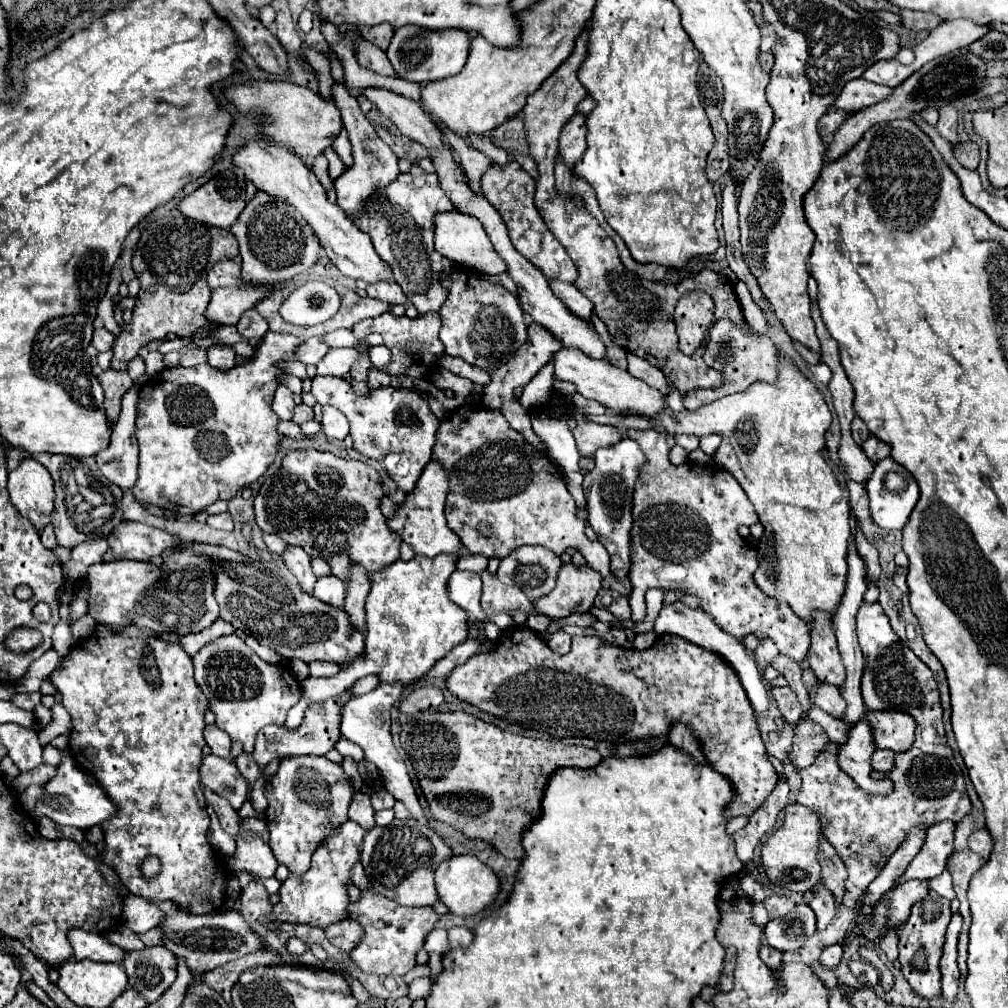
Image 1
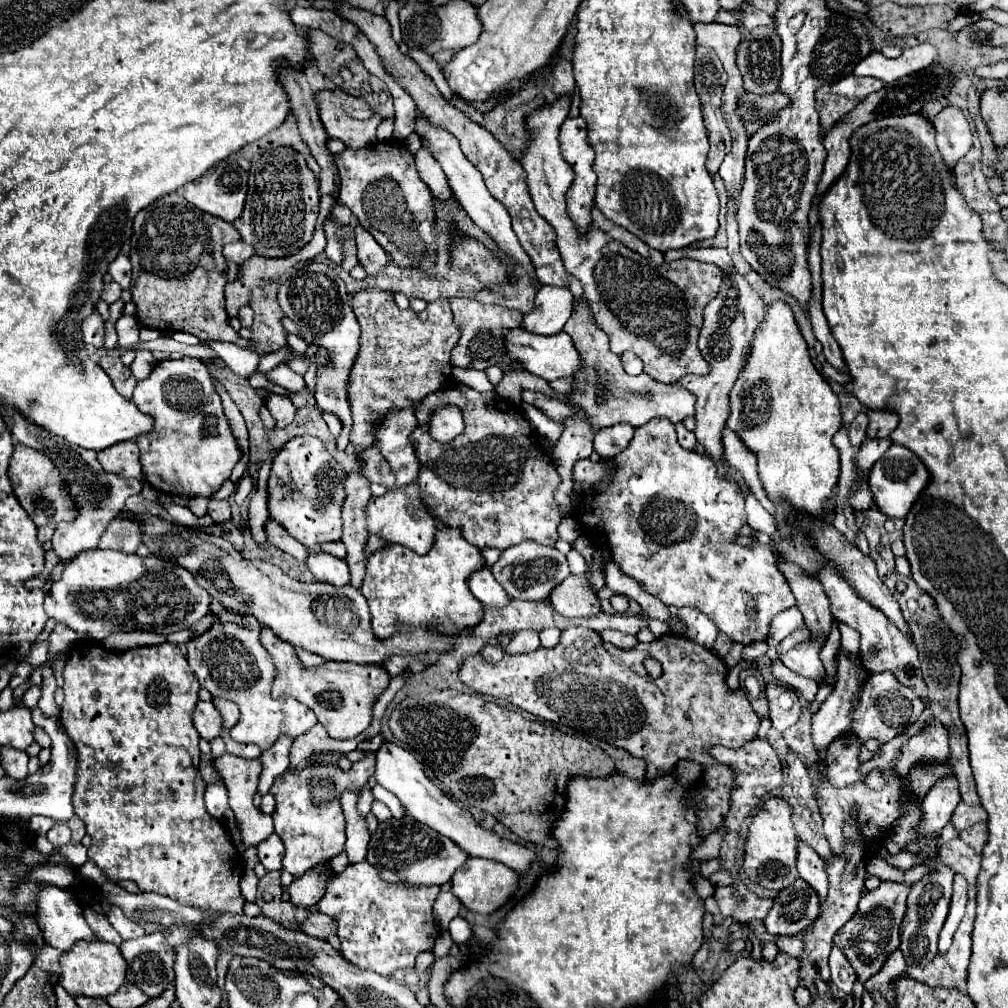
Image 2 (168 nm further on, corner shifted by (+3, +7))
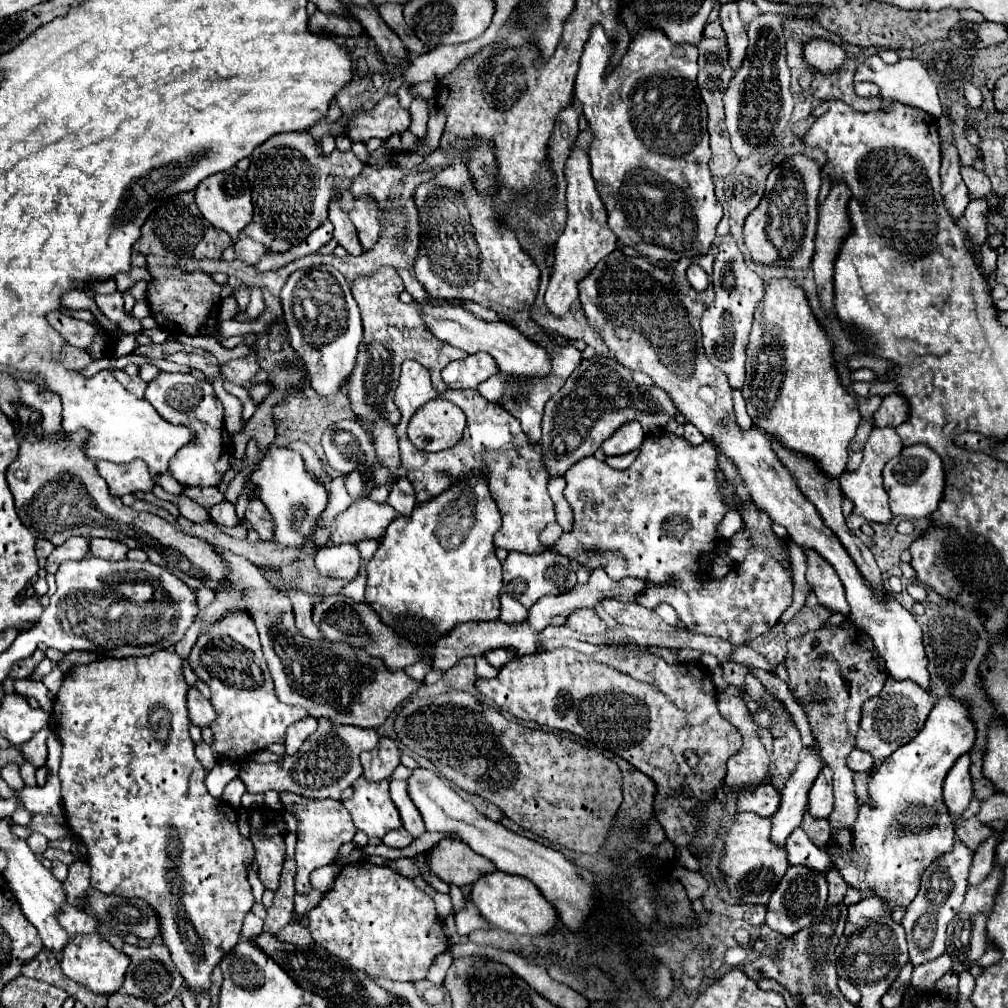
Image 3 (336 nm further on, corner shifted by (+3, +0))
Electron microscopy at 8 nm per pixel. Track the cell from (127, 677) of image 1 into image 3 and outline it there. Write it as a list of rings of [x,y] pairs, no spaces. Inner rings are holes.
[[[162,649],[146,657],[126,657],[126,659],[102,659],[88,665],[72,667],[70,673],[66,673],[64,683],[60,687],[60,693],[56,695],[54,711],[50,717],[50,729],[60,737],[62,741],[62,765],[60,765],[60,781],[62,781],[62,799],[64,799],[64,811],[66,811],[66,823],[76,833],[76,837],[88,847],[88,865],[92,871],[92,887],[102,893],[114,893],[114,895],[126,895],[126,897],[140,897],[146,899],[156,913],[160,915],[160,931],[162,941],[170,949],[172,961],[176,969],[180,969],[180,975],[184,979],[184,985],[192,989],[192,993],[204,993],[210,989],[210,975],[212,969],[222,961],[224,953],[232,951],[240,939],[242,919],[250,911],[254,897],[250,883],[246,879],[246,867],[244,863],[252,861],[254,857],[254,845],[250,839],[242,837],[238,831],[236,817],[230,813],[236,813],[230,805],[224,801],[214,801],[214,797],[208,795],[204,779],[206,771],[200,765],[200,761],[194,755],[194,743],[190,739],[188,727],[188,683],[184,681],[182,673],[182,659],[170,651]]]

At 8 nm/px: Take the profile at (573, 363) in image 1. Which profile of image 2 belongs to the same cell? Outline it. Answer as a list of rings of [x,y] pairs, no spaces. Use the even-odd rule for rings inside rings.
[[[514,328],[514,330],[504,330],[504,346],[506,354],[512,362],[518,362],[524,366],[524,370],[544,378],[544,380],[556,380],[556,378],[572,378],[576,374],[576,368],[580,366],[576,348],[572,346],[572,340],[568,338],[566,332],[558,332],[554,336],[540,336],[534,332],[528,332],[524,328]]]

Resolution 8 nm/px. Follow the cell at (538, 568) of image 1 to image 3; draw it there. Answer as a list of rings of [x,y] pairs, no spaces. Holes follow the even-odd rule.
[[[546,549],[544,553],[534,553],[534,555],[510,551],[506,561],[502,563],[502,569],[504,569],[502,591],[508,593],[510,597],[514,597],[516,601],[520,601],[524,607],[530,607],[544,595],[566,593],[576,585],[576,573],[574,573],[570,561],[566,557],[560,557],[552,549]]]

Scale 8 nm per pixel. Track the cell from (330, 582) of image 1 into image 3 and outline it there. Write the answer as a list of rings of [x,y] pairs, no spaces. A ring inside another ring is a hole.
[[[326,545],[314,555],[314,565],[320,575],[352,581],[360,567],[360,555],[354,545]]]

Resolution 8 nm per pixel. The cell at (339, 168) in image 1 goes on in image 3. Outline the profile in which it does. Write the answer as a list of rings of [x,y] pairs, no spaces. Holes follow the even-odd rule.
[[[226,297],[226,299],[222,299],[222,303],[220,303],[220,313],[218,313],[218,319],[220,319],[220,321],[234,319],[234,317],[236,317],[236,313],[238,313],[238,307],[236,307],[236,301],[234,301],[234,297]]]

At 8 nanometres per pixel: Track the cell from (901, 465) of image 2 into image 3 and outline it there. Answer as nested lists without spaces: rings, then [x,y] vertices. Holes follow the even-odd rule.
[[[910,445],[892,457],[884,467],[884,487],[890,497],[890,509],[894,517],[928,517],[936,507],[944,491],[942,459],[928,445]]]

